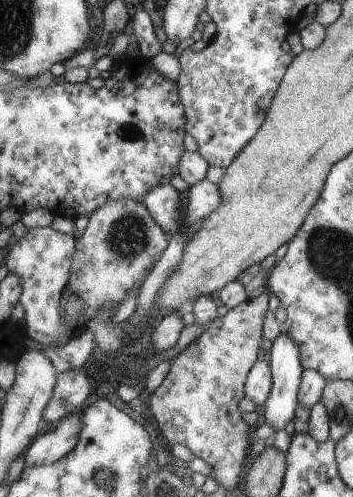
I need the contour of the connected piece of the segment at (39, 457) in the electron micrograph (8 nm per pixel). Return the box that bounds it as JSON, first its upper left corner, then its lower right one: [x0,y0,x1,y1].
[26,413,80,467]

